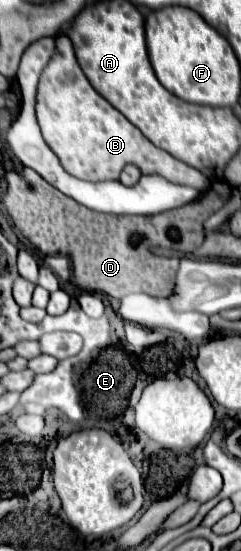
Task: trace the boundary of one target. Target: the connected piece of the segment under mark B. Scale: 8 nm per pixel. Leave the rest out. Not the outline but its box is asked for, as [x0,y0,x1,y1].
[37,36,209,192]

